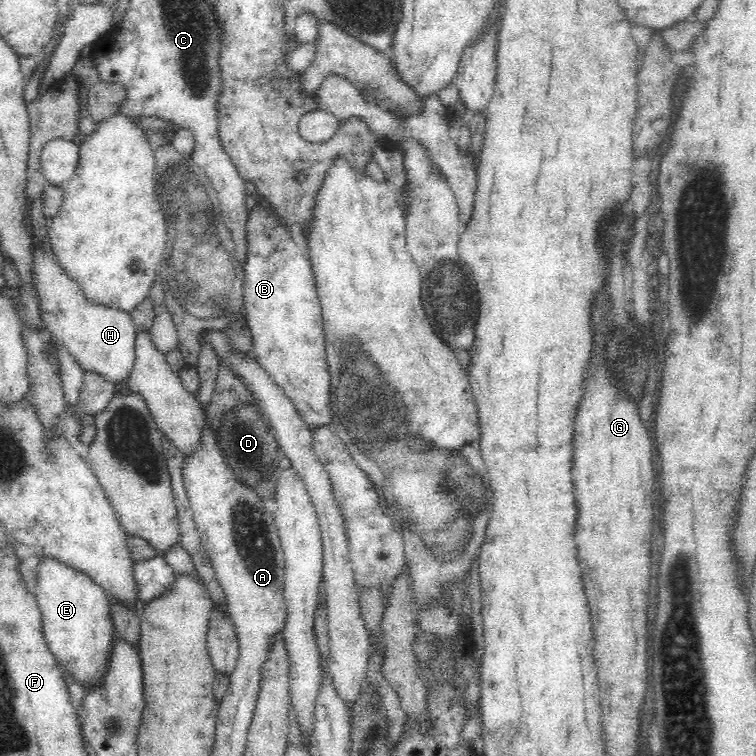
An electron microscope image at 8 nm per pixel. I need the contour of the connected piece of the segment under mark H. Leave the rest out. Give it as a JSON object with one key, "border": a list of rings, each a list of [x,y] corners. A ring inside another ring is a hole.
{"border":[[[35,244],[35,280],[38,280],[43,322],[55,336],[56,344],[64,346],[82,369],[104,376],[113,386],[127,381],[135,363],[137,335],[130,313],[88,303],[80,294],[80,287],[56,266],[50,247],[45,249]]]}

